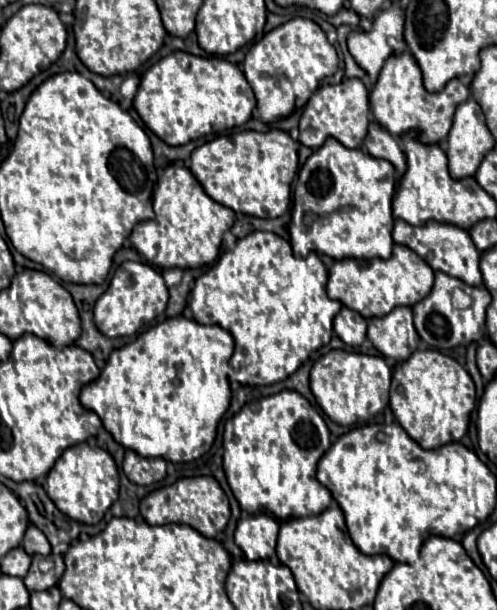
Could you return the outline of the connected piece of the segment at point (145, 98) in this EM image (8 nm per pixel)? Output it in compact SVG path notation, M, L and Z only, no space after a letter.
M173 52L151 66L141 78L133 102L143 124L167 146L183 146L191 140L243 126L251 118L255 104L255 94L235 64L187 52Z

